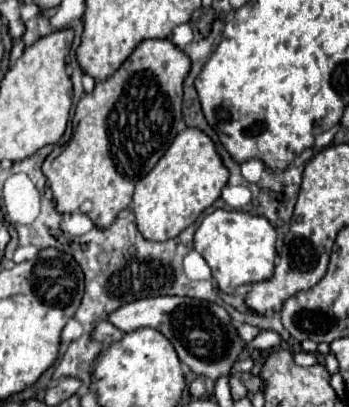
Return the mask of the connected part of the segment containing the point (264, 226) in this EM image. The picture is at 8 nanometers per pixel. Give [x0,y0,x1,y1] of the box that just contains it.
[194,209,276,295]

